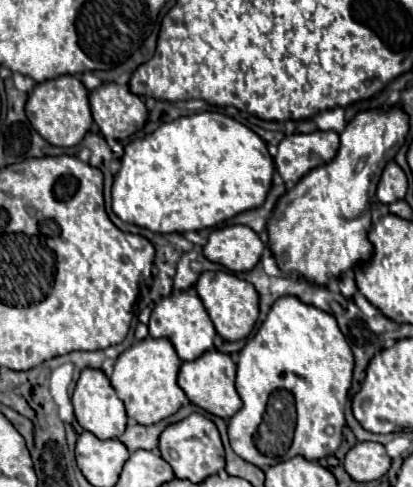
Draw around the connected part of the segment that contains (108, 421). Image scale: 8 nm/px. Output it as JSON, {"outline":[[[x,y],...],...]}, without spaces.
{"outline":[[[83,369],[81,377],[75,385],[75,391],[71,395],[71,403],[75,403],[75,419],[79,425],[93,433],[99,439],[117,439],[123,435],[125,425],[127,425],[127,415],[123,401],[117,397],[115,389],[111,387],[107,375],[99,369]]]}

